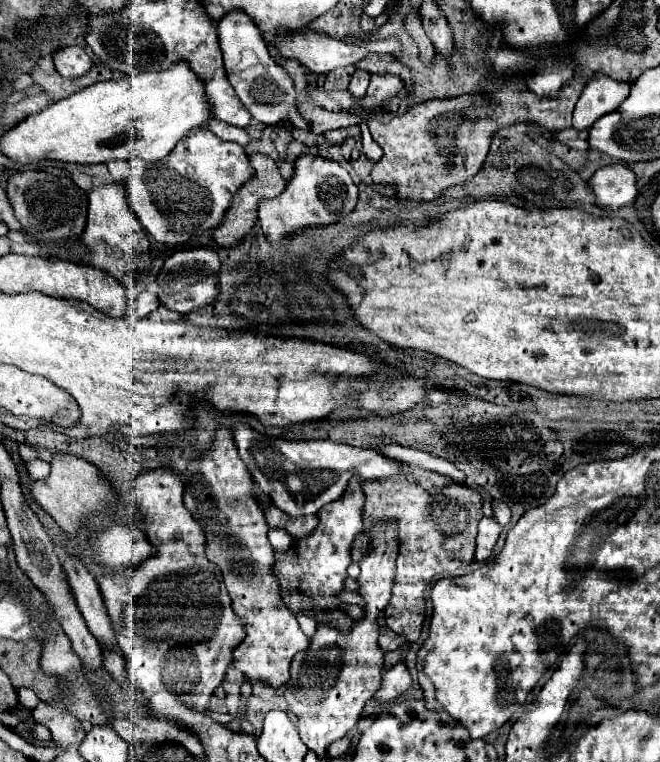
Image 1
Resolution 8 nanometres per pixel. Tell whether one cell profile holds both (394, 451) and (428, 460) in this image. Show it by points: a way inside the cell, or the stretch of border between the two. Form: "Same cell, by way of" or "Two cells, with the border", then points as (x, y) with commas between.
Same cell, by way of (411, 457)

